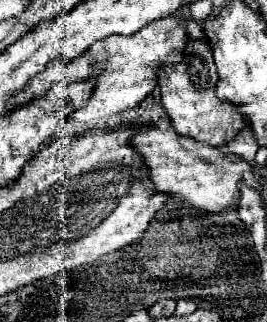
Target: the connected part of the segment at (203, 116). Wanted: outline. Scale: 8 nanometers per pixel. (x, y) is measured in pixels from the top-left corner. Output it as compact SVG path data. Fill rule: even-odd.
M193 39L183 51L183 59L175 65L157 67L157 87L161 91L161 107L169 115L179 135L193 137L209 145L221 145L235 137L245 125L243 115L215 95L215 63L213 51L205 39Z

